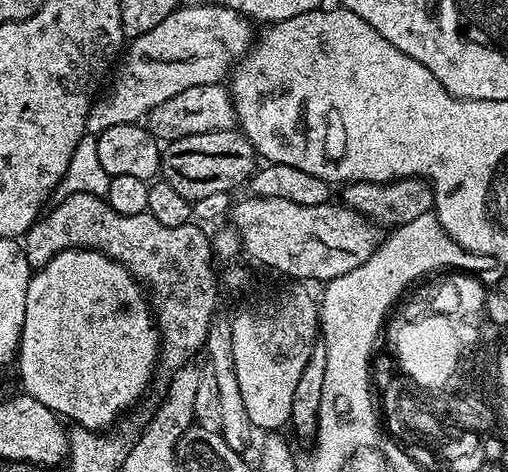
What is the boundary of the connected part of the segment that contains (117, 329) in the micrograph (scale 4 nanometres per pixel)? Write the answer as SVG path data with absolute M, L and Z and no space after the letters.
M67 249L62 251L58 255L54 255L54 259L50 259L50 263L39 266L33 272L32 277L28 280L28 290L26 291L26 315L24 316L24 322L22 323L22 335L20 336L20 347L18 350L18 362L20 361L20 381L24 384L23 392L27 396L38 399L38 403L42 403L46 407L50 407L50 411L54 411L58 414L65 422L71 423L73 426L79 427L81 429L94 429L97 431L107 430L109 427L107 425L112 425L120 417L120 412L123 409L128 409L144 392L148 389L148 380L152 377L152 372L155 371L156 365L158 369L158 358L160 357L160 330L156 327L156 319L153 310L150 308L150 297L146 292L145 286L141 282L137 281L135 277L132 276L132 272L126 268L124 265L119 265L114 258L108 257L104 253L100 252L98 249Z

